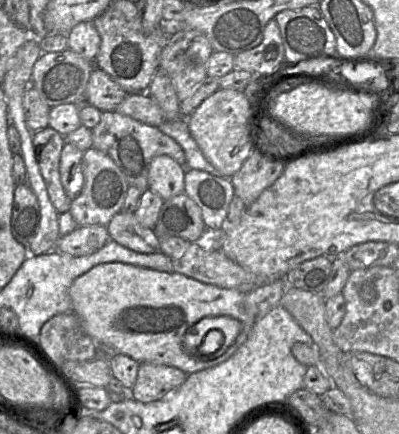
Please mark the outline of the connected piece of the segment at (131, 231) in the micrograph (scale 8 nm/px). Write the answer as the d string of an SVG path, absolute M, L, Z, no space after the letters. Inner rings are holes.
M134 213L115 214L106 225L110 240L137 253L159 251L159 239L153 229L143 227Z

